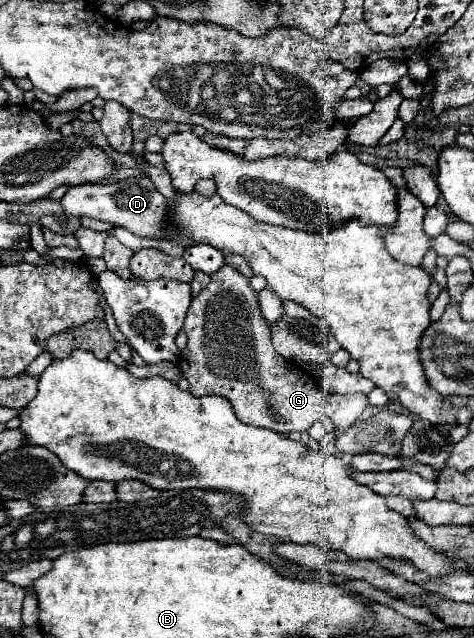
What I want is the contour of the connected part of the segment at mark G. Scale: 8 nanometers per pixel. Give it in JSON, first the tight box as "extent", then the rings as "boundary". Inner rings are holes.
{"extent":[177,265,369,433],"boundary":[[[229,265],[213,273],[211,283],[193,297],[183,331],[189,341],[177,365],[191,385],[189,391],[197,397],[221,395],[229,399],[237,419],[247,425],[265,427],[275,433],[307,431],[313,421],[325,415],[337,427],[347,427],[369,405],[365,393],[341,395],[323,391],[313,373],[281,357],[271,345],[269,323],[259,311],[257,293],[251,289],[249,279]],[[263,393],[273,393],[273,403]]]}

